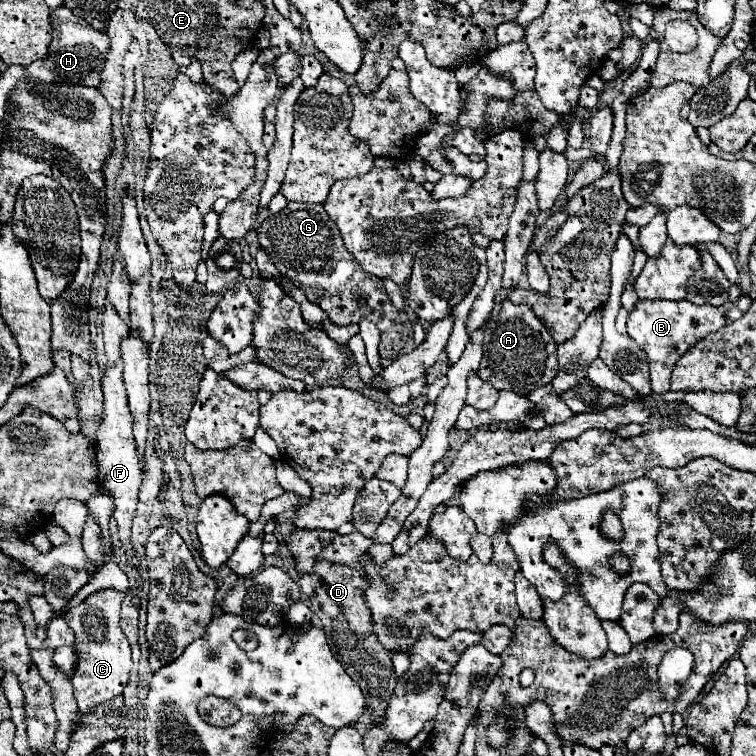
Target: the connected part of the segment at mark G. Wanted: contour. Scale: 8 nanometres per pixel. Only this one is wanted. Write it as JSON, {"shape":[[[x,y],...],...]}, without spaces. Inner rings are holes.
{"shape":[[[288,202],[288,206],[268,216],[258,228],[258,244],[268,252],[274,266],[290,278],[304,296],[326,310],[336,326],[360,324],[364,318],[380,330],[380,358],[394,360],[406,346],[412,322],[404,310],[396,310],[390,302],[380,278],[374,278],[358,266],[358,260],[346,250],[336,224],[330,220],[322,204]]]}

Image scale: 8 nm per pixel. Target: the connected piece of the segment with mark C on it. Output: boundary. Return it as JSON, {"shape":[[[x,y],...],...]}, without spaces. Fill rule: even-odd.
{"shape":[[[106,588],[98,590],[86,602],[66,610],[64,620],[74,630],[74,650],[78,656],[78,664],[72,676],[74,698],[78,702],[78,710],[86,714],[86,710],[94,710],[98,704],[112,700],[114,696],[124,692],[128,682],[128,674],[132,668],[131,652],[134,644],[139,642],[139,597],[132,593],[122,593]]]}

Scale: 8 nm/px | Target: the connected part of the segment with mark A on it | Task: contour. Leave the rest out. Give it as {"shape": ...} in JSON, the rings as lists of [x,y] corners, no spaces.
{"shape":[[[510,300],[500,302],[498,318],[486,326],[486,356],[480,362],[478,376],[498,390],[512,390],[520,396],[546,386],[558,372],[556,342],[526,304],[512,304]]]}

